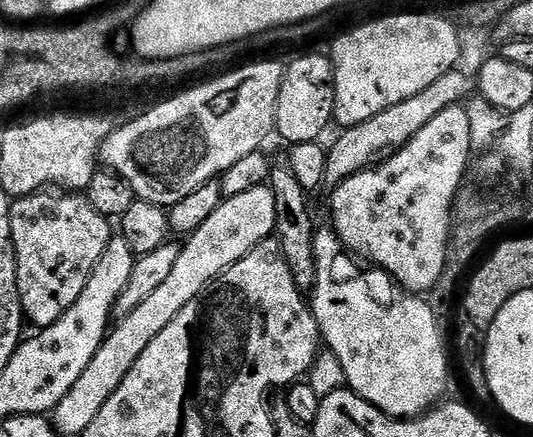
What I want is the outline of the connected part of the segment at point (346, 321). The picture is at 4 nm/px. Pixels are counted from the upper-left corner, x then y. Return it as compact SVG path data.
M317 230L316 286L310 292L310 306L327 350L342 361L345 384L393 419L419 417L431 411L445 398L448 355L427 298L405 291L382 270L368 269L364 275L351 254L336 255L332 247L340 246L335 231Z

